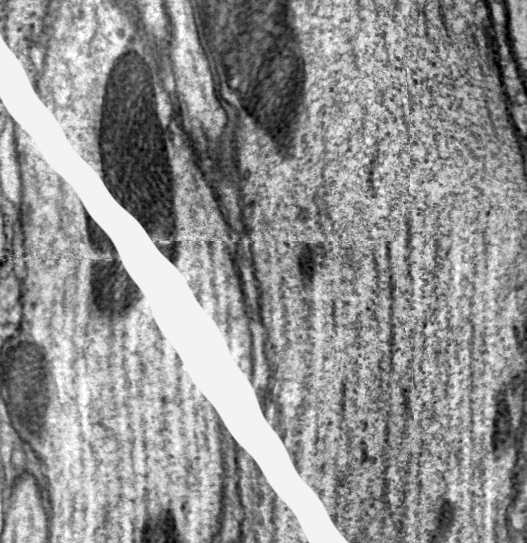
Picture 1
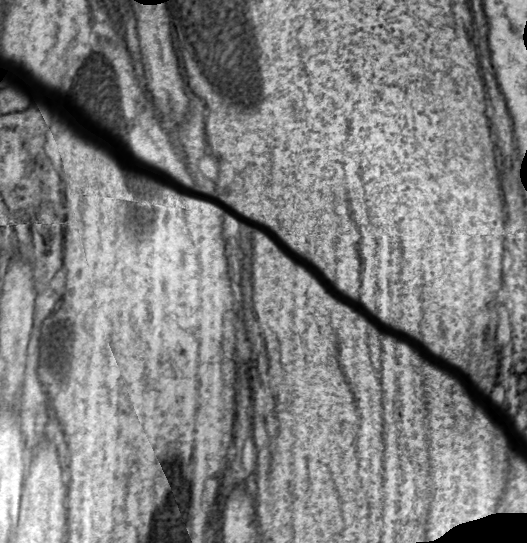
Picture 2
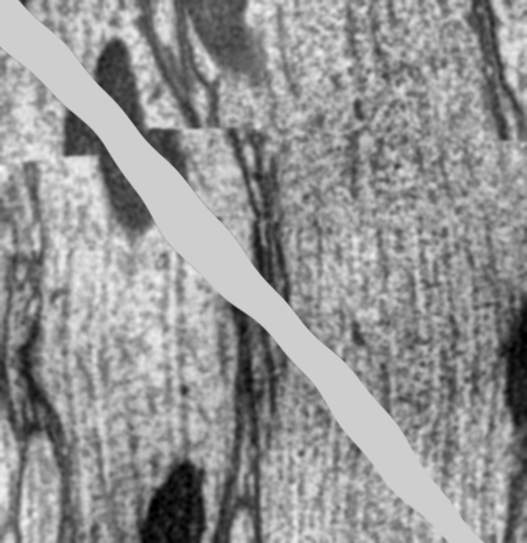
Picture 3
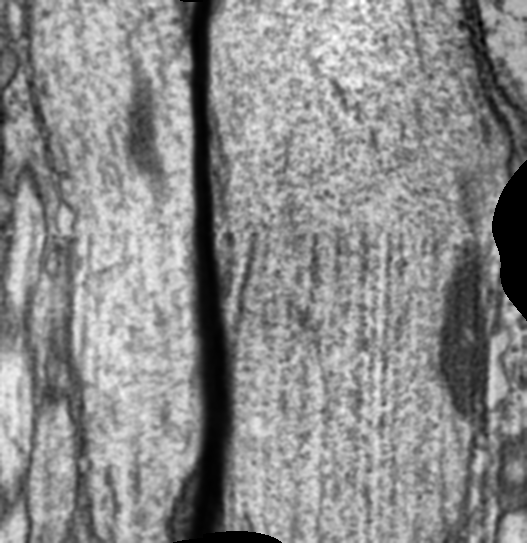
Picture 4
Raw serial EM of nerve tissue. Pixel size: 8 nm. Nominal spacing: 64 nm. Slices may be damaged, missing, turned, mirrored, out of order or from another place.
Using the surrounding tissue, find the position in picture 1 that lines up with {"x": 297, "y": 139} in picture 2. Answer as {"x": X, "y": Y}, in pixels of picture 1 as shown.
{"x": 326, "y": 146}

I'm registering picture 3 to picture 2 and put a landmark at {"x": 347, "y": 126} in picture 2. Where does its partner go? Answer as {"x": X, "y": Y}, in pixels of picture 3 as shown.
{"x": 353, "y": 121}

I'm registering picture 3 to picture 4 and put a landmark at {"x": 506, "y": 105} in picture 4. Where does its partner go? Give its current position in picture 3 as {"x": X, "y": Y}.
{"x": 511, "y": 97}

